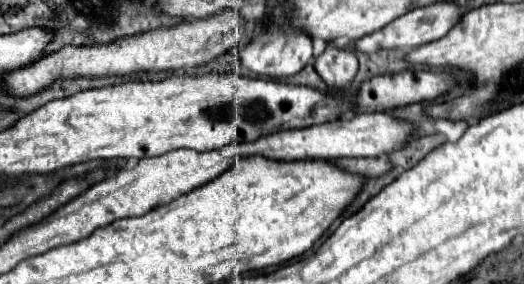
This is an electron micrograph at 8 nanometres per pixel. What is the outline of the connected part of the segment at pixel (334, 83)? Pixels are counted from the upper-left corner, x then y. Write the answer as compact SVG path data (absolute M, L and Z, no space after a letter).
M326 41L324 51L314 57L314 69L330 89L342 89L352 83L358 71L358 59L354 51L336 47L332 41Z

